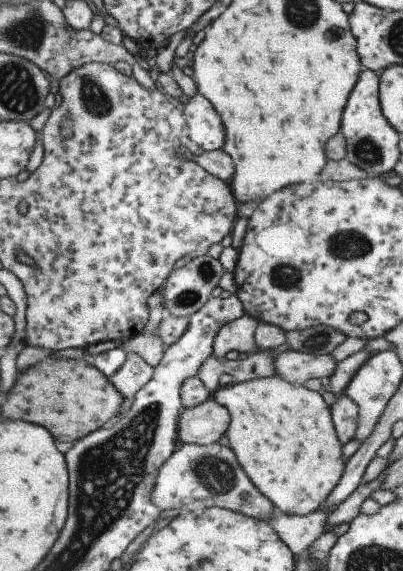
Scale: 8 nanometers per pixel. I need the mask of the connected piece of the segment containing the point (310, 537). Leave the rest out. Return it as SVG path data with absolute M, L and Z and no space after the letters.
M273 508L267 523L293 555L300 555L306 547L321 538L327 516L327 511L320 508L301 517L285 515Z

